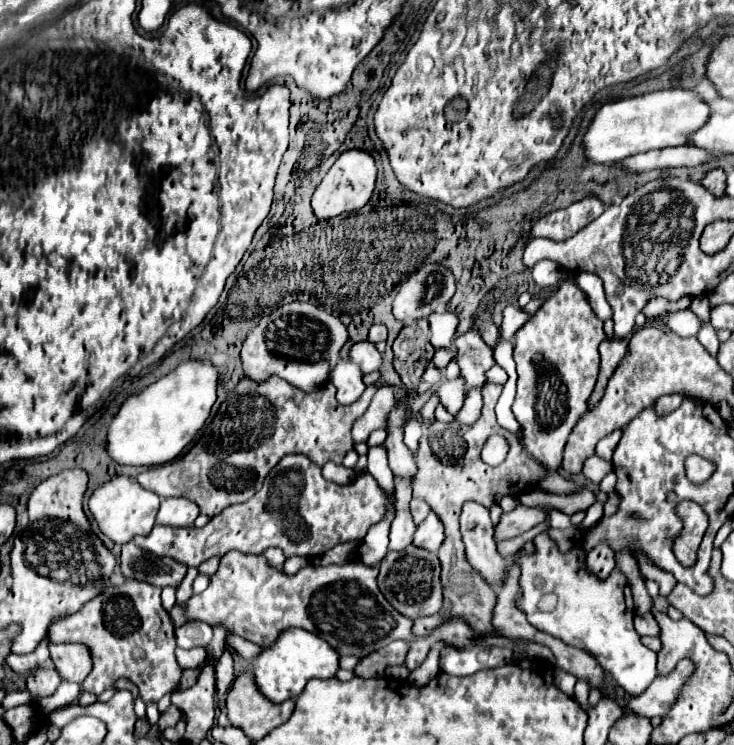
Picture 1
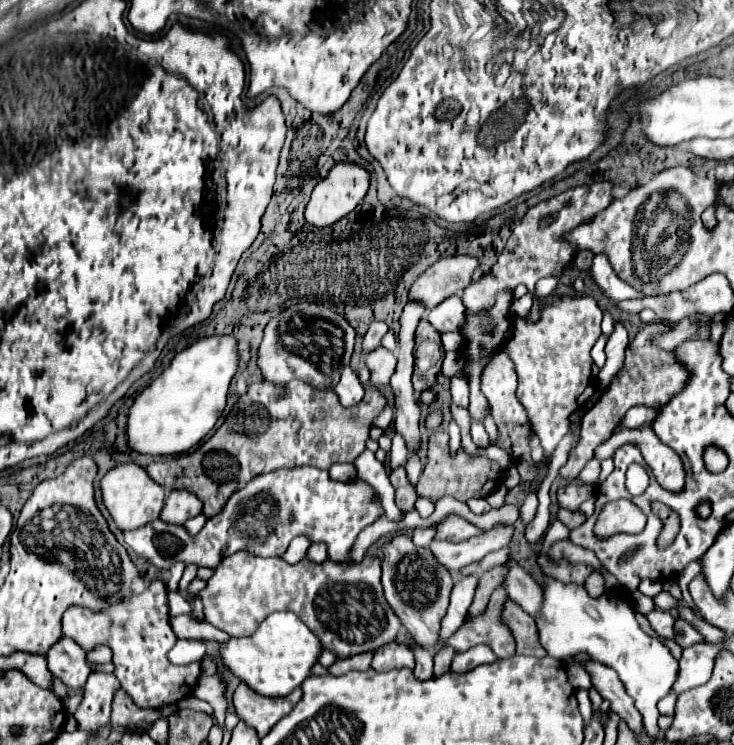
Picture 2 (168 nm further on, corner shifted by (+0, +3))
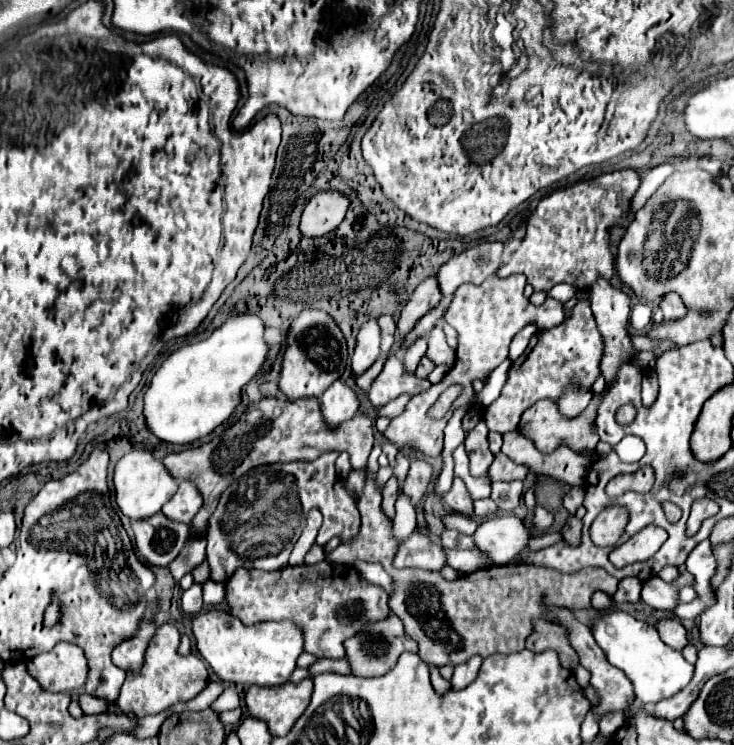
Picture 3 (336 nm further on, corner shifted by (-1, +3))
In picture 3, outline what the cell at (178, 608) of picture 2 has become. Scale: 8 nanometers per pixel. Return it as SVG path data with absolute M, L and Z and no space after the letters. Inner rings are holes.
M207 610L191 618L191 628L201 656L225 682L281 686L289 682L297 658L303 652L303 634L295 622L261 622L255 626L243 626L223 610Z

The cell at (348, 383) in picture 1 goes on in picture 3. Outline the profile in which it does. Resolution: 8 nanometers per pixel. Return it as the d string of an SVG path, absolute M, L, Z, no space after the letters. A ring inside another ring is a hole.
M337 380L331 384L329 390L319 398L323 418L329 426L337 426L349 418L353 418L359 410L359 396L351 386Z

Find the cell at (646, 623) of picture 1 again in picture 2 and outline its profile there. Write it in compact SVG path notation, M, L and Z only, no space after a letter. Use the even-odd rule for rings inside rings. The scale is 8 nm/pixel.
M652 610L648 614L648 620L654 628L654 632L660 636L660 638L674 638L674 616L666 610Z

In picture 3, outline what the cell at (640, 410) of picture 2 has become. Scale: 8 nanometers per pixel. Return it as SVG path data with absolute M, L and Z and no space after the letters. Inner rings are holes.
M651 372L643 378L643 404L651 406L657 398L657 374Z

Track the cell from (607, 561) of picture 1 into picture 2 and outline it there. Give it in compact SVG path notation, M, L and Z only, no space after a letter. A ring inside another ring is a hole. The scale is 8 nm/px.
M598 570L586 580L584 588L586 588L586 592L588 592L590 596L594 596L594 598L602 596L602 592L604 592L604 584L602 584L602 578L600 578L600 572L598 572Z

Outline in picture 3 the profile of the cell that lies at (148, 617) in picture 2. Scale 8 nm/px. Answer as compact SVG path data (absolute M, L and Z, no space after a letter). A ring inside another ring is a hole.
M161 626L157 634L149 640L149 646L145 650L145 662L141 670L129 670L125 684L121 686L121 694L117 698L117 706L125 712L135 712L139 718L147 714L159 714L165 708L173 706L175 702L187 702L195 698L205 686L207 686L207 666L201 658L195 654L181 658L177 656L179 646L179 630L175 626Z

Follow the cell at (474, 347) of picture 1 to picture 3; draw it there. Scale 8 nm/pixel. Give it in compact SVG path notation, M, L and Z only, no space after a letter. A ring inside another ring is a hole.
M481 418L479 424L465 438L471 476L487 476L487 468L493 462L493 452L487 444L487 432L489 430L485 426L485 418Z

